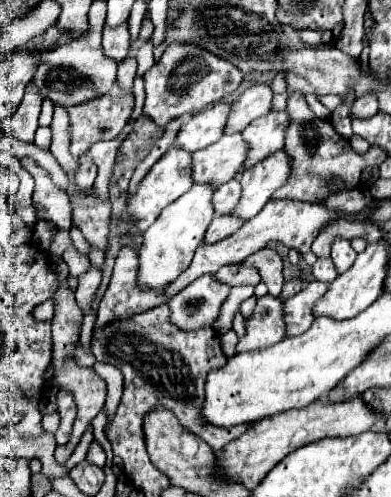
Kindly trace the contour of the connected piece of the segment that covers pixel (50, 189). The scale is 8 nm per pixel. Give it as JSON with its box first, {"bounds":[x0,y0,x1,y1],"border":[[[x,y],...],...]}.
{"bounds":[22,158,72,230],"border":[[[22,158],[22,168],[32,174],[36,180],[34,188],[34,208],[36,208],[36,220],[48,220],[56,224],[60,230],[72,228],[72,206],[68,206],[68,194],[56,186],[50,178],[50,174],[36,164],[32,158]]]}

